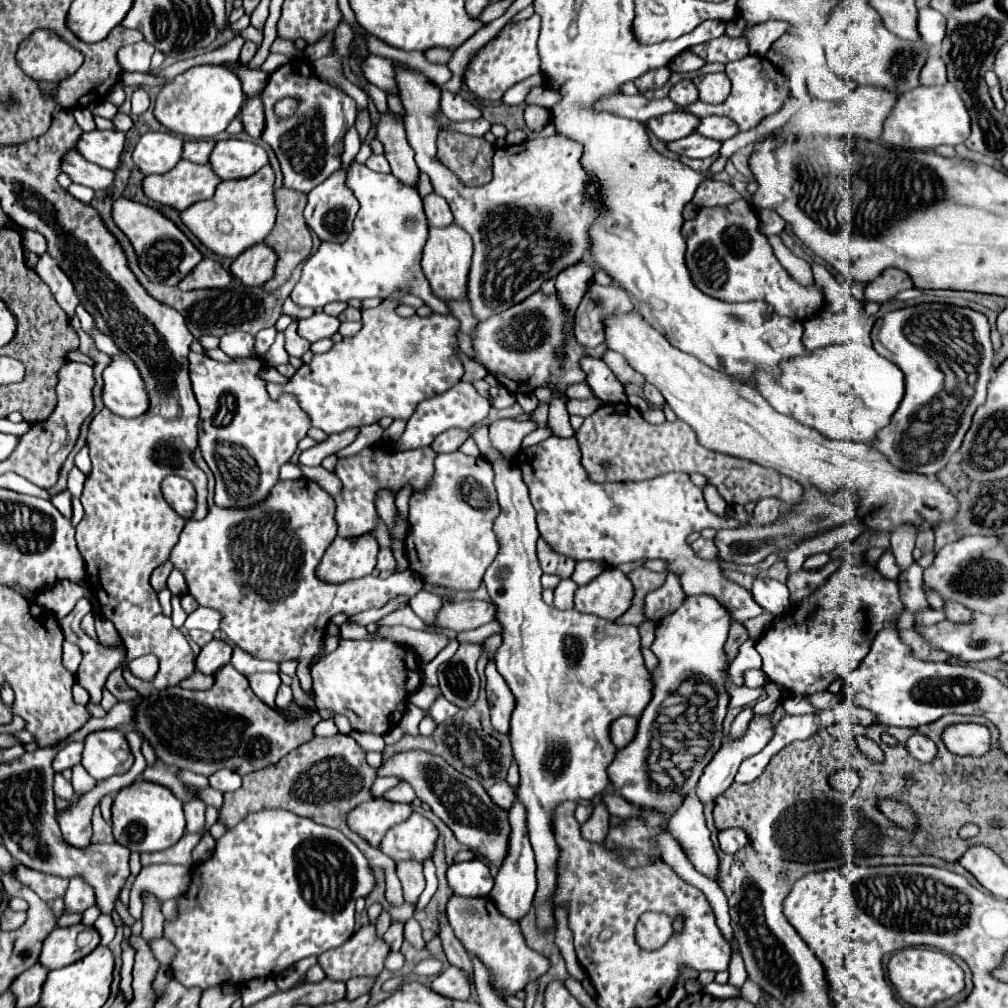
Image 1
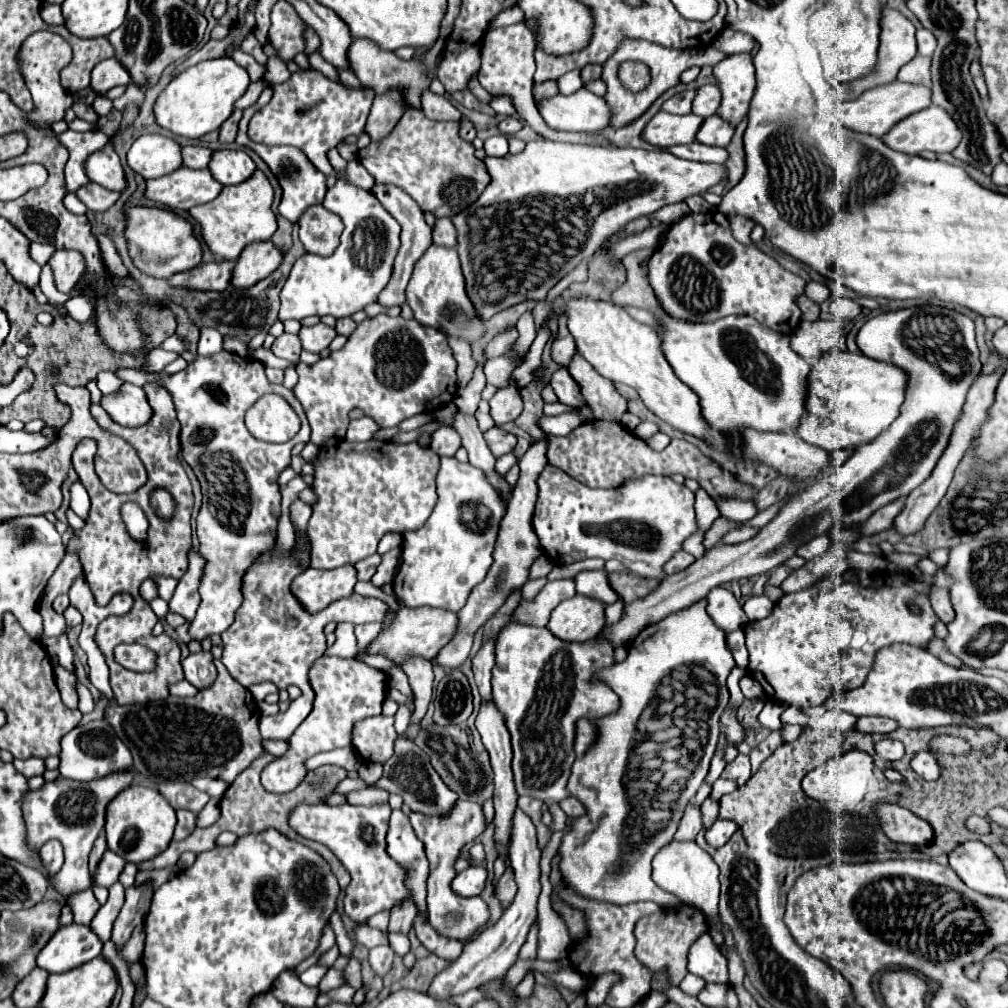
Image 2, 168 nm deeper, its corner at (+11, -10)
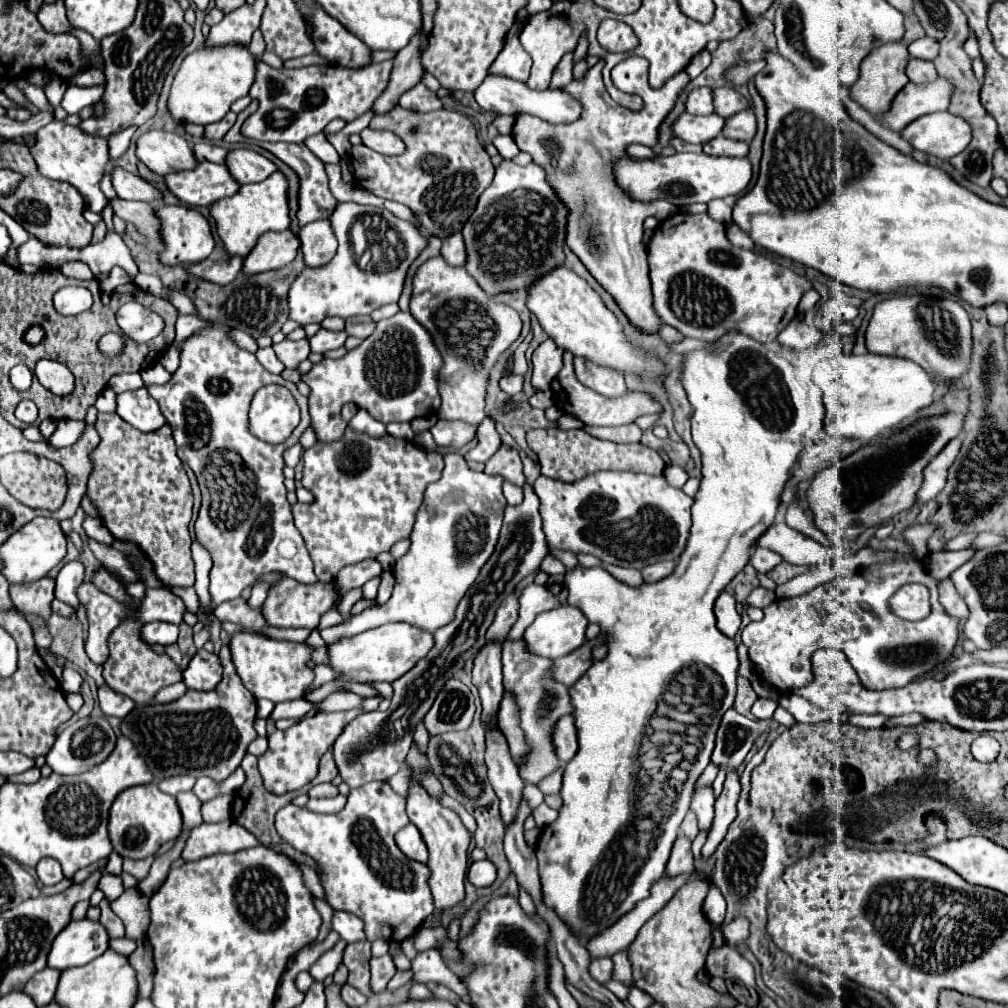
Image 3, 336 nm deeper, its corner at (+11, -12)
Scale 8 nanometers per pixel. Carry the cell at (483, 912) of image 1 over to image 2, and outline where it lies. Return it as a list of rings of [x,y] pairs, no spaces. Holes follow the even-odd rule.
[[[458,801],[456,809],[444,819],[436,817],[424,817],[420,813],[410,815],[410,823],[418,835],[418,839],[426,845],[426,855],[430,861],[430,877],[428,877],[428,913],[430,913],[430,925],[434,927],[436,933],[444,937],[458,939],[462,943],[468,943],[474,933],[488,923],[490,919],[490,909],[488,903],[482,897],[472,897],[472,899],[460,899],[452,893],[450,881],[456,877],[454,871],[454,861],[458,859],[458,851],[462,849],[464,843],[476,839],[478,835],[484,833],[488,827],[482,805],[474,801]]]

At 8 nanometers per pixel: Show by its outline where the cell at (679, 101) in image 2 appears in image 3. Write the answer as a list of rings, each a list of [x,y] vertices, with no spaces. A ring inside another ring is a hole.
[[[712,87],[692,89],[690,95],[688,95],[686,109],[688,109],[688,113],[694,113],[694,115],[708,115],[708,113],[714,113]]]

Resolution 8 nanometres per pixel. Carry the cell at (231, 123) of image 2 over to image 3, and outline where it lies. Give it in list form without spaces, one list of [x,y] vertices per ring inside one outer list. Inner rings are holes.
[[[228,111],[228,115],[224,115],[224,119],[220,119],[220,121],[216,121],[216,123],[210,123],[210,125],[206,125],[204,127],[204,137],[206,139],[210,139],[210,141],[216,141],[216,143],[220,143],[222,141],[222,137],[228,133],[228,129],[232,127],[232,123],[236,121],[236,113],[232,113],[232,111]]]

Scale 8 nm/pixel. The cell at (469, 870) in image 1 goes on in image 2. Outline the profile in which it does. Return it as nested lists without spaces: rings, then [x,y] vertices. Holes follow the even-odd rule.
[[[472,865],[454,877],[452,891],[458,897],[478,897],[484,889],[484,883],[486,883],[486,869],[480,865]]]

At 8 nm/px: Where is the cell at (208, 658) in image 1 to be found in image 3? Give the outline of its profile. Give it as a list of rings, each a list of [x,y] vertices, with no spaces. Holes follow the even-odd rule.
[[[200,649],[186,667],[186,671],[182,673],[182,677],[188,689],[198,689],[198,691],[214,689],[222,679],[222,665],[218,655]]]

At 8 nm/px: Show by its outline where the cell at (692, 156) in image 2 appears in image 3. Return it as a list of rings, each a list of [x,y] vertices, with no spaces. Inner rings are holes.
[[[716,137],[708,143],[704,143],[704,153],[726,155],[726,157],[746,157],[748,155],[748,143],[728,139],[728,137]]]

